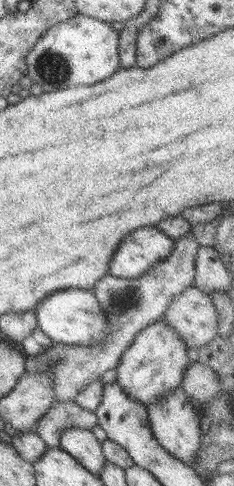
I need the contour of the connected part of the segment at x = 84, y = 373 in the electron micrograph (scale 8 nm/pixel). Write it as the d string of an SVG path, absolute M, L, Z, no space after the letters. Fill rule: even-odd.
M192 228L182 237L173 240L173 248L170 255L164 261L152 264L147 273L134 280L122 280L107 274L102 277L92 288L92 294L100 306L100 310L106 316L108 331L102 341L84 347L84 345L64 345L53 342L42 353L25 357L25 370L42 370L50 374L54 399L52 406L60 402L72 402L76 394L92 380L101 379L102 373L107 369L114 369L122 352L132 343L140 329L162 318L164 310L172 302L172 298L179 294L185 287L192 286L194 260L200 245L196 242ZM48 366L48 371L46 371Z

